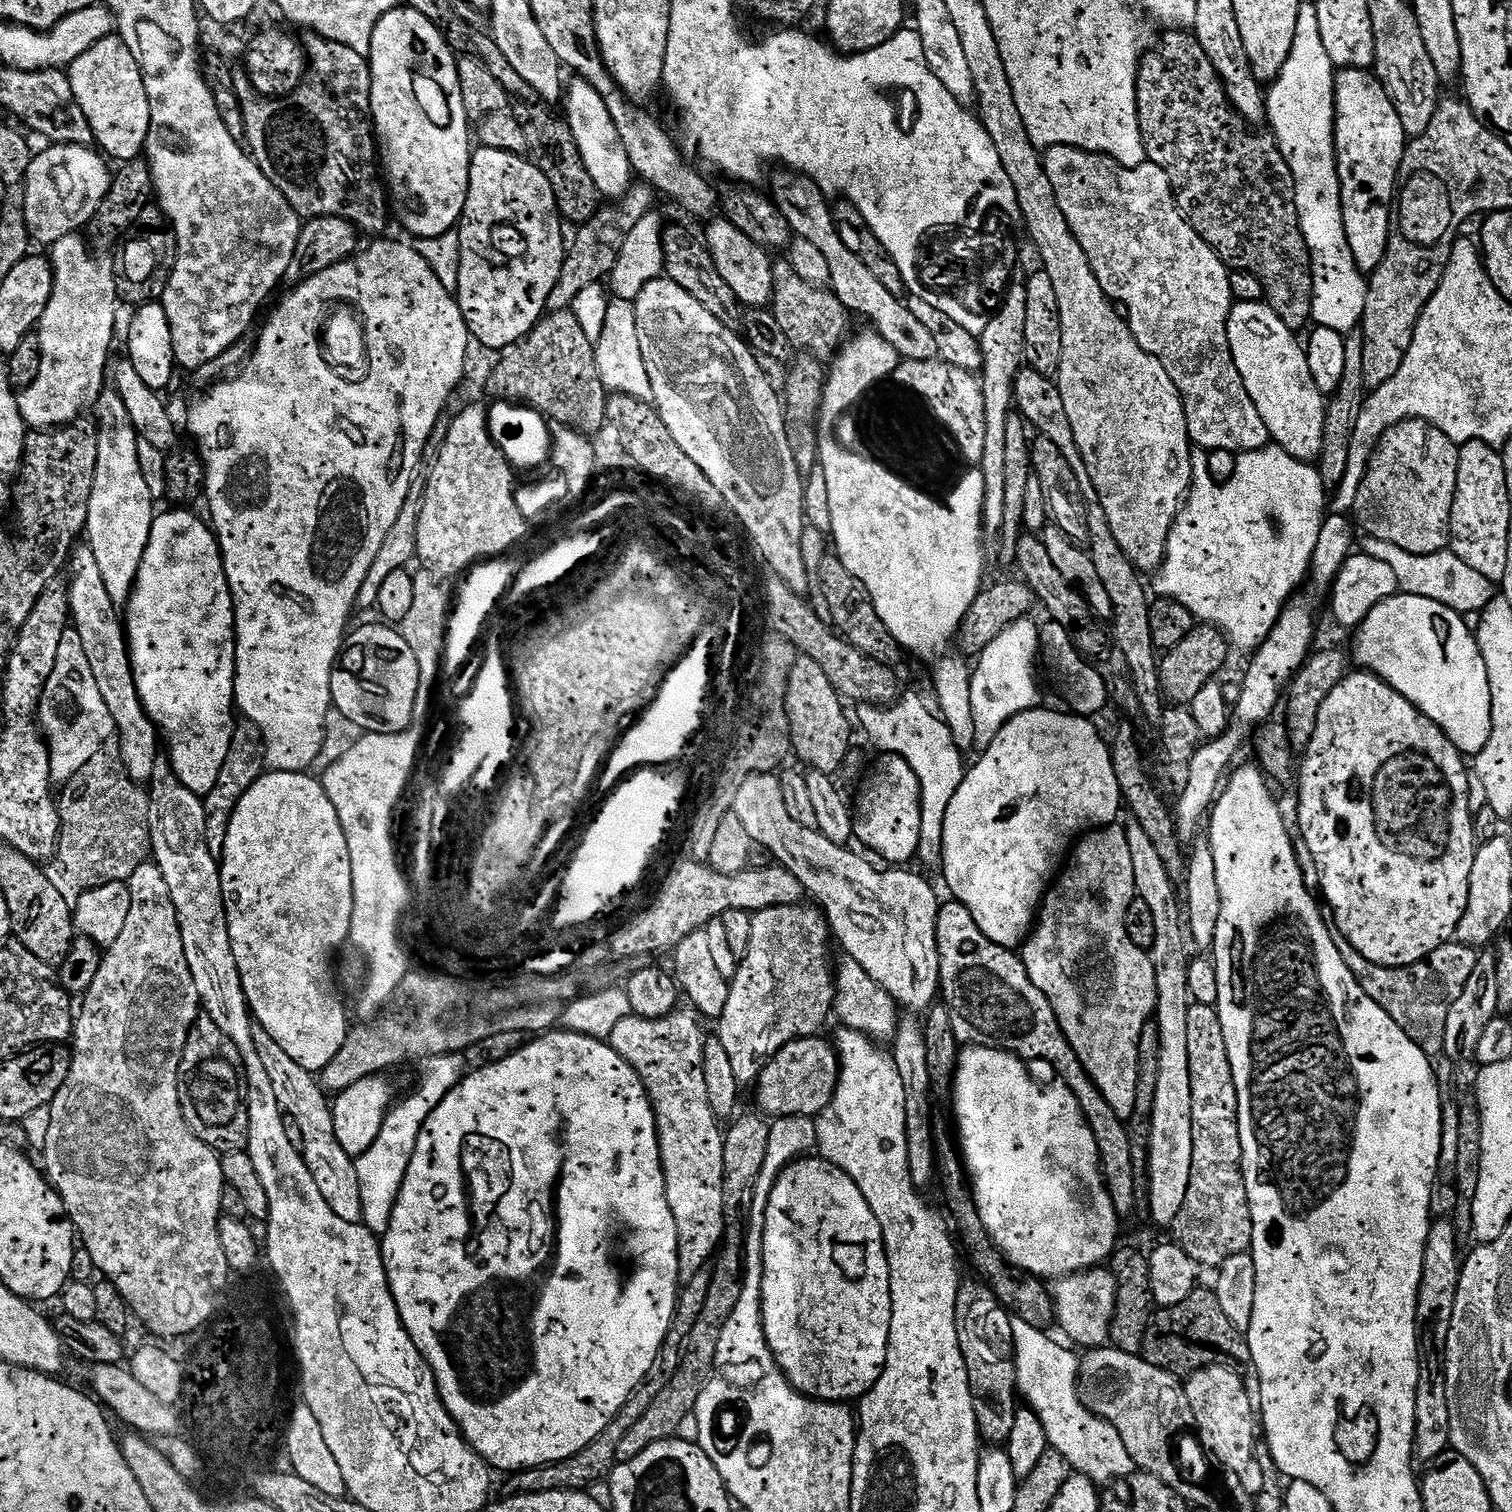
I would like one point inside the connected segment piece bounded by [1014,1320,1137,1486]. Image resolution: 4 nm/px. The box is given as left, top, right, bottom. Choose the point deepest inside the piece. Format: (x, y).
(1047, 1375)

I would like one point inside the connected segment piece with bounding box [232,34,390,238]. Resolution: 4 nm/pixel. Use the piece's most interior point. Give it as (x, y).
(317, 144)

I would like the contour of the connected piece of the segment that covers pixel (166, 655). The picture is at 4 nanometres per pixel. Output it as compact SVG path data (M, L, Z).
M172 510L176 512L164 512L155 517L152 522L152 529L150 530L150 538L148 539L148 545L146 546L146 554L142 554L142 566L138 566L138 574L136 575L136 585L132 588L132 597L129 598L126 611L126 635L128 638L128 650L132 658L132 673L136 679L136 685L138 686L138 694L140 695L140 701L142 706L146 710L146 714L152 719L152 723L156 725L159 735L168 743L168 753L166 753L167 759L172 765L172 769L176 771L176 776L182 782L182 786L186 786L190 789L195 796L201 798L210 794L210 790L214 790L214 786L218 782L218 774L222 774L222 766L226 762L226 758L230 754L232 749L232 733L234 731L234 723L232 724L232 712L234 716L234 709L236 708L236 607L232 601L232 591L228 585L228 579L226 578L226 570L224 569L224 563L222 562L222 554L220 553L220 544L216 540L216 533L212 531L211 527L207 523L204 524L195 516L194 513L188 512L192 510Z

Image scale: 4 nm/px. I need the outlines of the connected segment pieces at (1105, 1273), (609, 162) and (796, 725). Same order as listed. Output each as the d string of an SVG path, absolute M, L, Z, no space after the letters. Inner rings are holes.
M1097 1266L1086 1272L1059 1277L1051 1285L1050 1293L1056 1307L1056 1324L1073 1340L1071 1343L1077 1349L1102 1348L1109 1343L1118 1298L1118 1286L1111 1267Z
M574 76L569 79L564 94L564 119L571 128L571 134L578 144L579 154L594 181L595 188L606 200L620 199L632 186L634 173L626 153L626 146L622 143L618 128L606 108L605 99L598 94L585 79ZM632 179L632 181L630 181Z
M799 655L794 662L794 668L790 670L789 686L786 687L786 714L790 718L790 734L792 735L792 752L802 763L814 771L822 771L827 774L839 773L844 766L844 759L848 757L852 740L852 732L848 729L848 716L844 713L845 701L830 686L830 678L818 667L814 658Z

